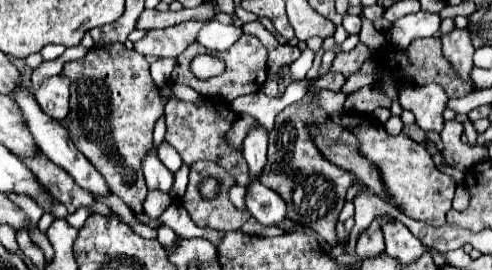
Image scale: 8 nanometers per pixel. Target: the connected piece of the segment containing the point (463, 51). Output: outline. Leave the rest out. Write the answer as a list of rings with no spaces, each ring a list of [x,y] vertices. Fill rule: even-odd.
[[[453,29],[449,35],[443,35],[443,57],[451,63],[455,73],[471,81],[471,69],[473,69],[473,53],[475,47],[471,43],[471,31],[465,29]]]

